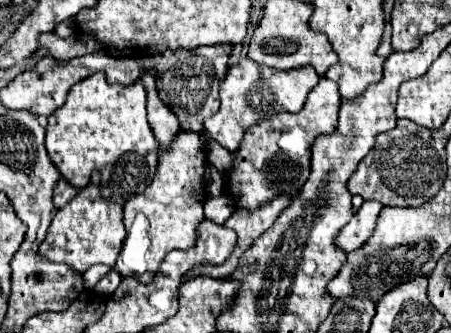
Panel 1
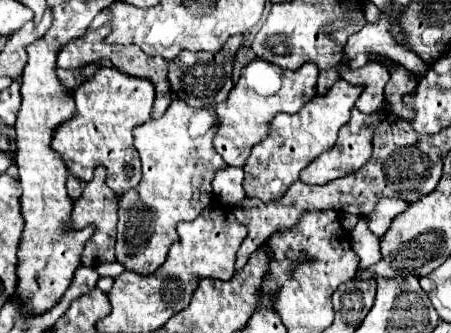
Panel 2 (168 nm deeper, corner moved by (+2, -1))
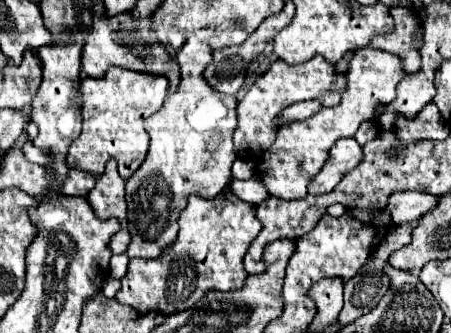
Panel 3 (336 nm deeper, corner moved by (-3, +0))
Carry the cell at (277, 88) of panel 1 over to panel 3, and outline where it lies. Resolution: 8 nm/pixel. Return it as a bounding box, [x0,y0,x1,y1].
[233,57,345,159]

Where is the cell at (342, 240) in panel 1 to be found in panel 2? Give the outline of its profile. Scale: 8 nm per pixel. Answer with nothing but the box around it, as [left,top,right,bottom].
[366,198,410,238]

